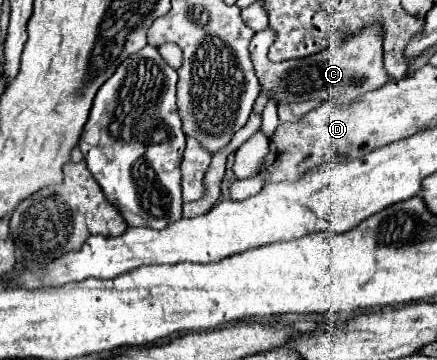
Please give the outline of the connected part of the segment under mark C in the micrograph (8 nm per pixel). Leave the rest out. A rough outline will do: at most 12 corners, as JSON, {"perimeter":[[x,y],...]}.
{"perimeter":[[378,23],[304,57],[272,63],[276,33],[250,55],[276,103],[348,103],[388,83]]}

